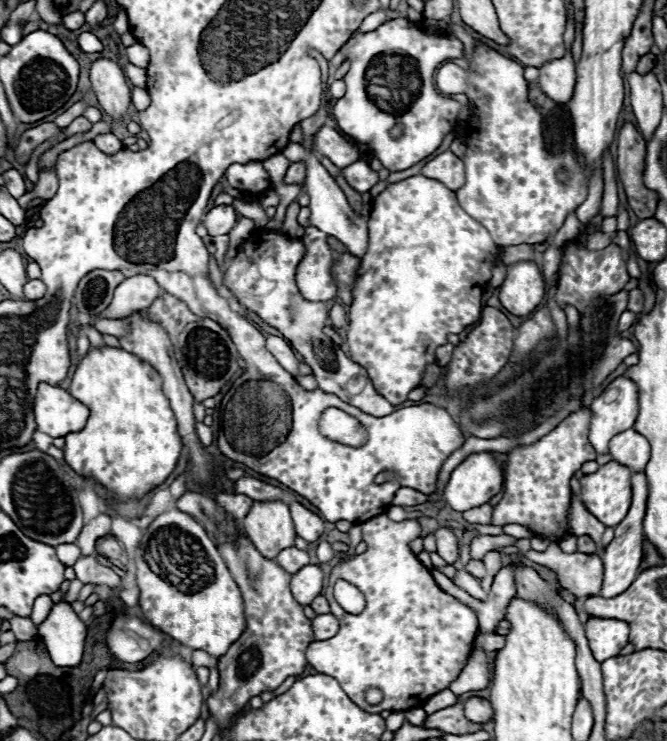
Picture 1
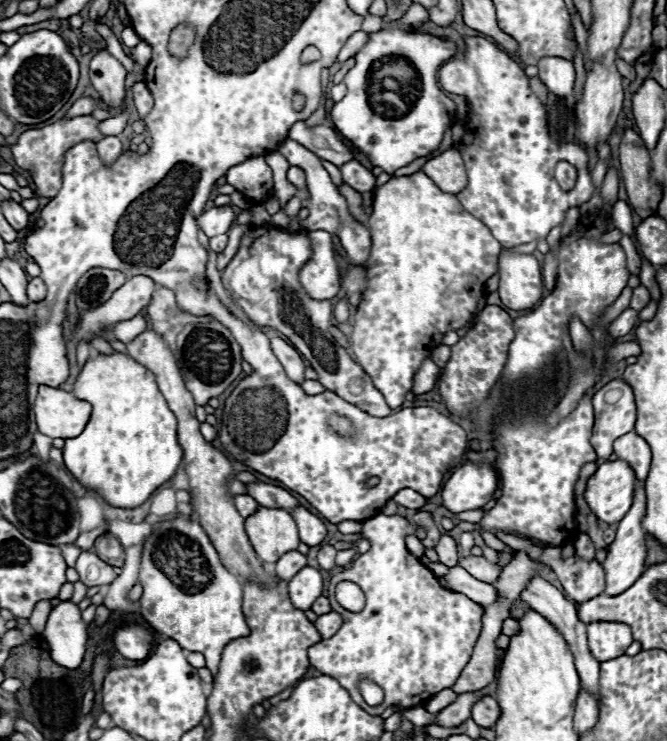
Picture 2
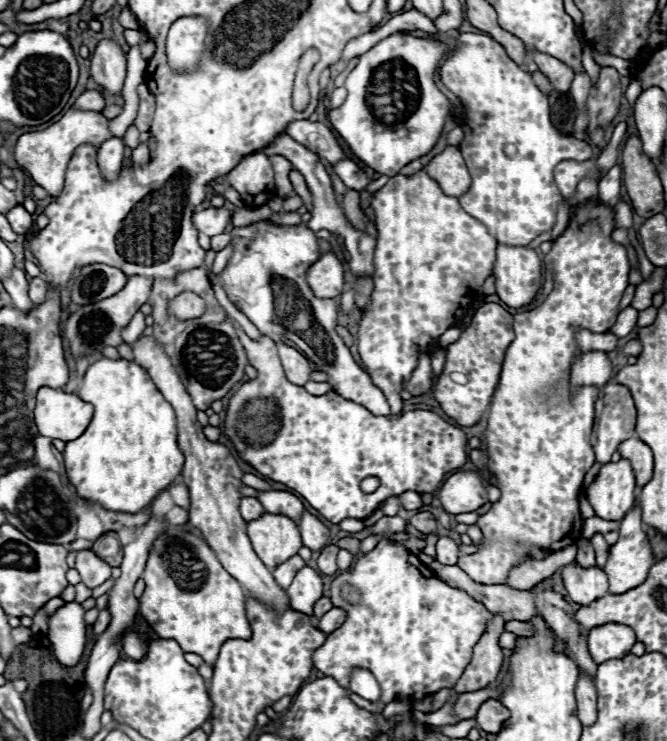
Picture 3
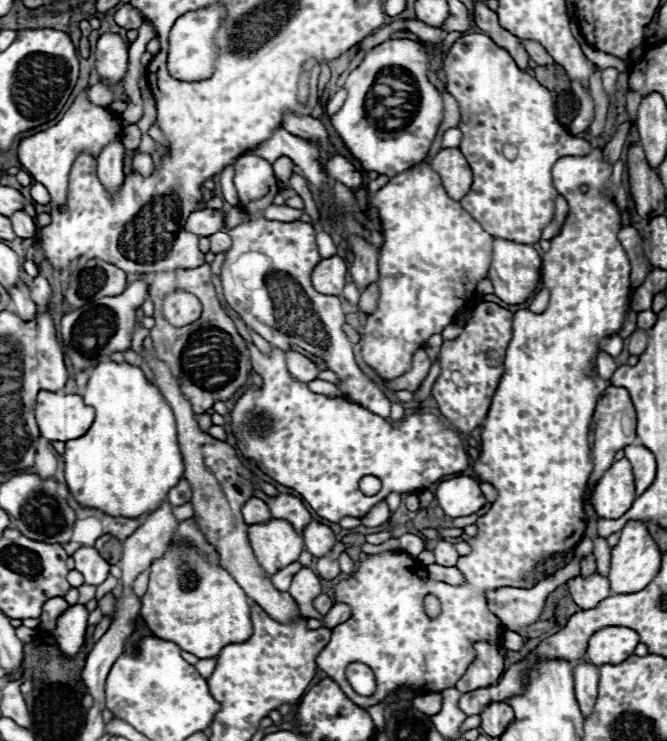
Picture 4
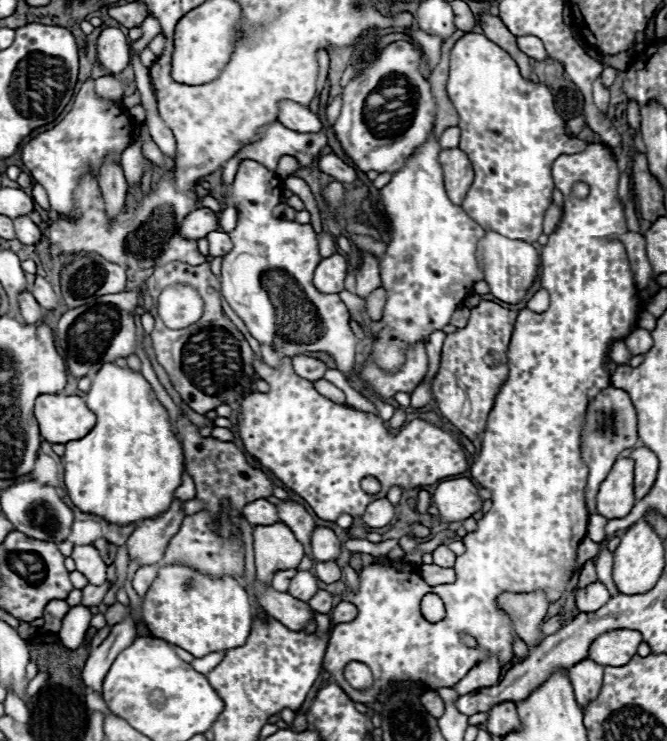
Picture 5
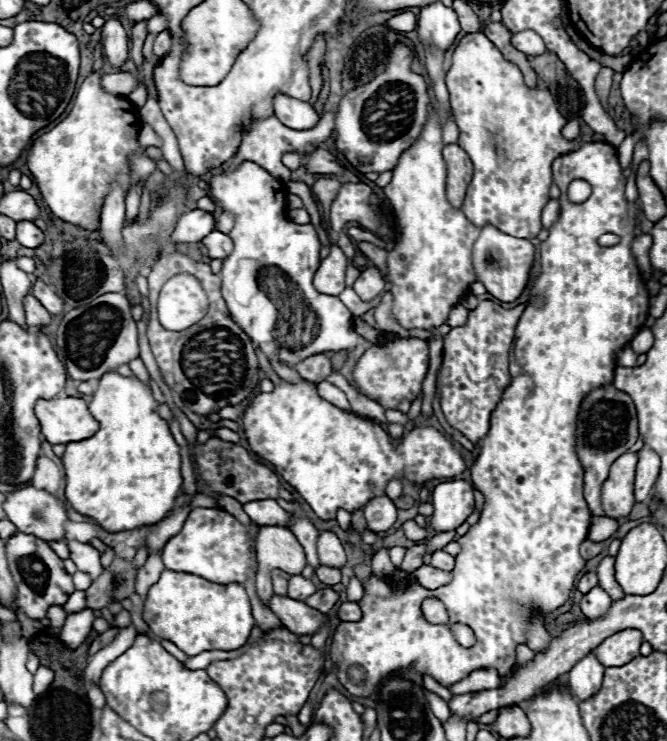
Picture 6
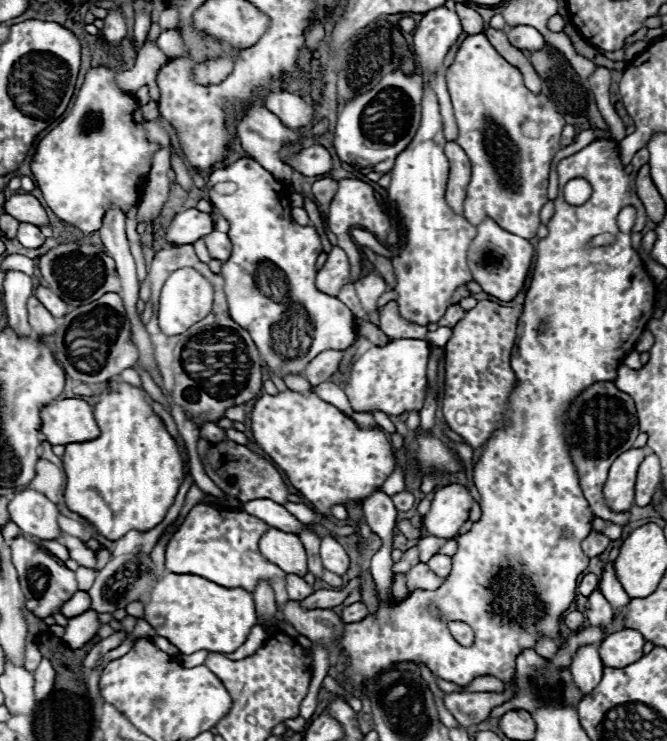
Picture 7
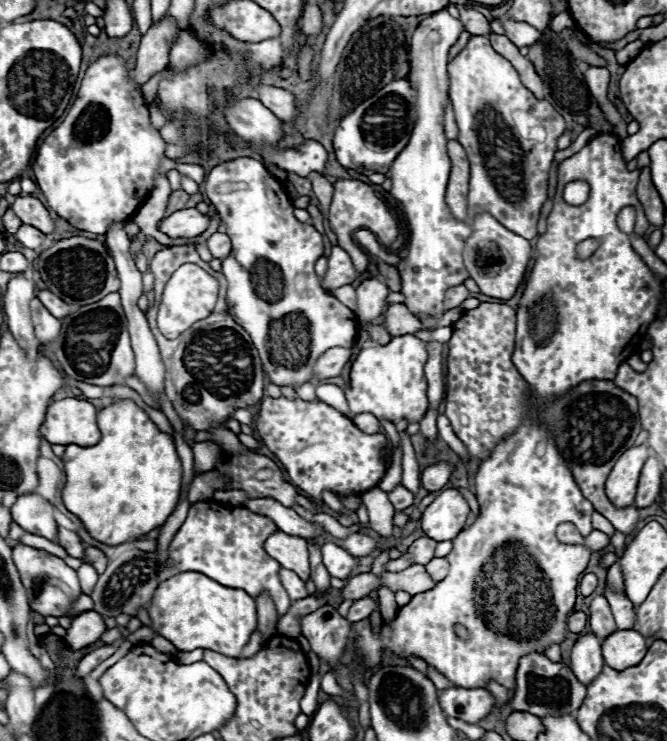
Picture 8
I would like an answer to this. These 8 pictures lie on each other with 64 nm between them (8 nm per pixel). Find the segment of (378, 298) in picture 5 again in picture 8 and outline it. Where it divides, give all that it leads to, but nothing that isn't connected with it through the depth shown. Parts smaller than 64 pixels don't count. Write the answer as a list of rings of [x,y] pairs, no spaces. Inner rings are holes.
[[[390,304],[384,314],[386,314],[384,326],[390,332],[390,336],[414,334],[414,332],[422,330],[420,320],[404,304]]]

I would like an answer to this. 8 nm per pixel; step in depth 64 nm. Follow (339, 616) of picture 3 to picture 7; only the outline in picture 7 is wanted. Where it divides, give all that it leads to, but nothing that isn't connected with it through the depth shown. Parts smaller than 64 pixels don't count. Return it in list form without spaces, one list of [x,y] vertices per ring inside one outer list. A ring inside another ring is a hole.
[[[354,602],[352,606],[342,610],[342,620],[348,622],[348,624],[350,622],[360,622],[364,616],[368,616],[368,608],[366,608],[364,602]]]

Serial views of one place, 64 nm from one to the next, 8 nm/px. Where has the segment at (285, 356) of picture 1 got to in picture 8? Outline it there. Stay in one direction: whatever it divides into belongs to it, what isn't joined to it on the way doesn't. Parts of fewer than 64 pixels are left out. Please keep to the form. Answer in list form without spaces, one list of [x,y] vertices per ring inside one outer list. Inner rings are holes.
[[[342,346],[330,348],[328,352],[324,352],[314,366],[316,380],[340,376],[340,372],[342,372],[344,364],[350,360],[350,356],[352,356],[352,348],[342,348]]]

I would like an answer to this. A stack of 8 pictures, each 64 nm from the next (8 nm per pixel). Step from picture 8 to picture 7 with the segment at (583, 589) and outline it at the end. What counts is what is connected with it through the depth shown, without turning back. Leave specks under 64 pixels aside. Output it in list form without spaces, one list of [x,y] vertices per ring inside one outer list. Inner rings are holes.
[[[586,574],[586,576],[582,578],[580,586],[578,586],[578,592],[580,592],[582,596],[590,596],[596,588],[598,588],[598,578],[596,578],[594,574]]]

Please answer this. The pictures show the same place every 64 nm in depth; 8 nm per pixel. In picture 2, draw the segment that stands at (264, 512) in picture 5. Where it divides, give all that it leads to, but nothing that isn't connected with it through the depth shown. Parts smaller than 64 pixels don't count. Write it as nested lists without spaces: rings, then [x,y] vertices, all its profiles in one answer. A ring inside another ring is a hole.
[[[242,494],[242,496],[234,496],[234,504],[236,504],[238,512],[240,512],[244,518],[256,514],[256,510],[260,508],[258,502],[256,502],[252,496],[246,496],[246,494]]]

